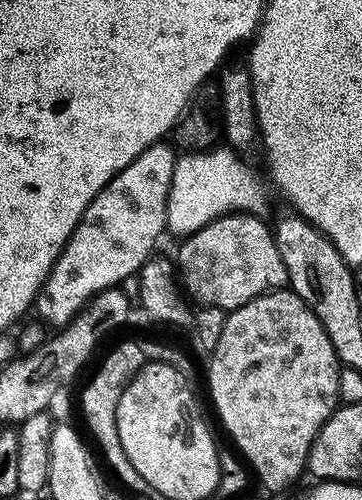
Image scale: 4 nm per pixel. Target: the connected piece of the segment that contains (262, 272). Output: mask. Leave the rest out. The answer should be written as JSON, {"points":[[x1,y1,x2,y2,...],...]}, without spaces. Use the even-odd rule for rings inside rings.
{"points":[[228,213,183,240,186,242,178,249,176,273,181,288,190,292,199,306,239,309,261,293,277,291,287,284,284,259,276,251,271,226,262,219,252,213]]}

